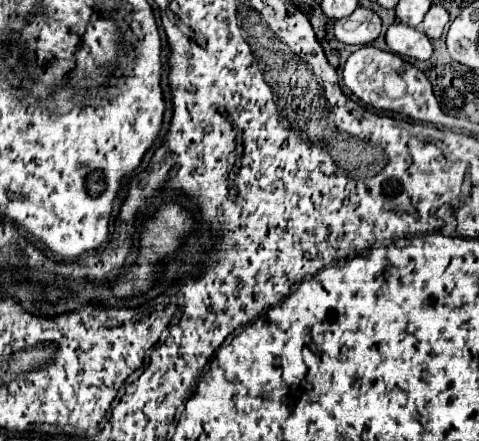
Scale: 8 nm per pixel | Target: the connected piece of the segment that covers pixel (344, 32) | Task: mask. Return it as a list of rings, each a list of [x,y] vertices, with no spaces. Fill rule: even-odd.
[[[358,6],[350,16],[334,22],[334,36],[350,46],[366,46],[372,44],[382,30],[382,22],[378,14],[370,8]]]

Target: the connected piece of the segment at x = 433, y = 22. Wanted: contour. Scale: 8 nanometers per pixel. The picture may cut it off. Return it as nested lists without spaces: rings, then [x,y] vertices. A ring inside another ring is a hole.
[[[432,4],[426,18],[422,20],[422,30],[430,40],[438,40],[442,36],[442,32],[444,32],[446,22],[448,22],[446,8],[442,4]]]

